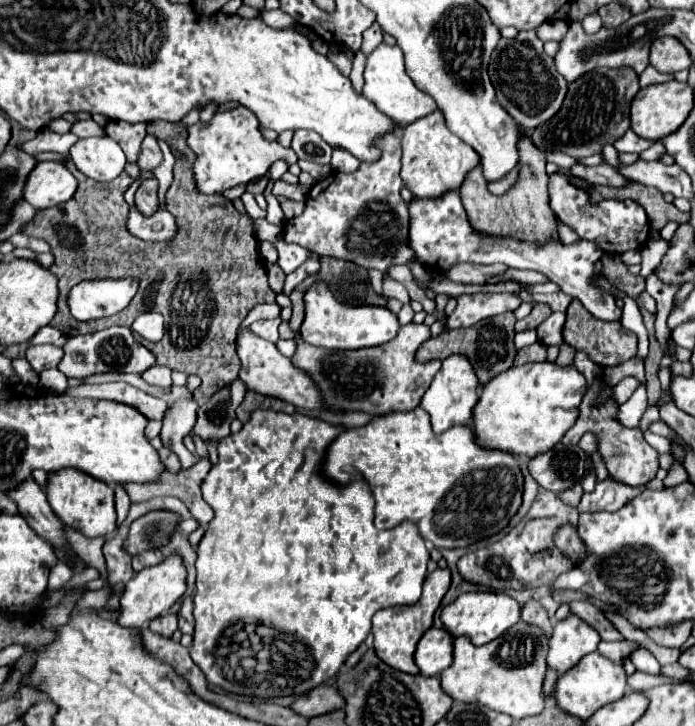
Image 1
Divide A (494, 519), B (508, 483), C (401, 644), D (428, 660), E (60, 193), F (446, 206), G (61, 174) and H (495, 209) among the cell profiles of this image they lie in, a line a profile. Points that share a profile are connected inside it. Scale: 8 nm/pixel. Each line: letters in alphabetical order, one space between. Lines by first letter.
A B
C
D
E G
F
H

